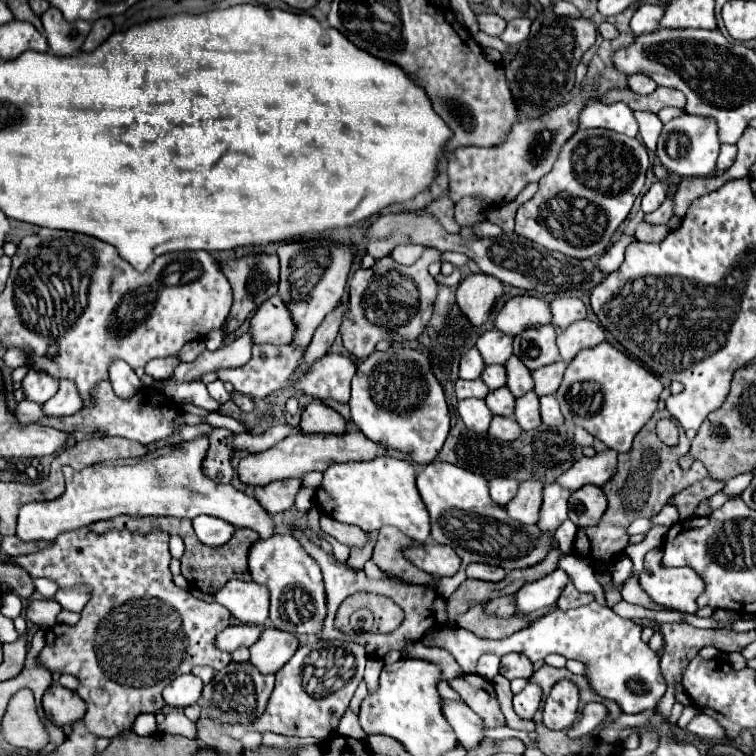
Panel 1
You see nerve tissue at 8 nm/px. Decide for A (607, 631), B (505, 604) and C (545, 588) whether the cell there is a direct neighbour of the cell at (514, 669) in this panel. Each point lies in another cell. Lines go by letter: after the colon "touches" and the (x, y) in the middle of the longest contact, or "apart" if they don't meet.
A: touches (519, 653)
B: apart
C: apart

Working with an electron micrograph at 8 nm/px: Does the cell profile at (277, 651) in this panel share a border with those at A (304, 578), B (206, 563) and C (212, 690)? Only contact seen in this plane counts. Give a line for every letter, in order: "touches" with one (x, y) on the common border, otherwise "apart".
A: touches (282, 630)
B: apart
C: touches (259, 670)

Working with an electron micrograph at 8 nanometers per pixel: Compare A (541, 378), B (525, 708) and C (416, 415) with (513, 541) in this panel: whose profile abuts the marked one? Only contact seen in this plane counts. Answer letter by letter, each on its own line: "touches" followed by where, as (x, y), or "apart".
A: apart
B: apart
C: touches (428, 463)

